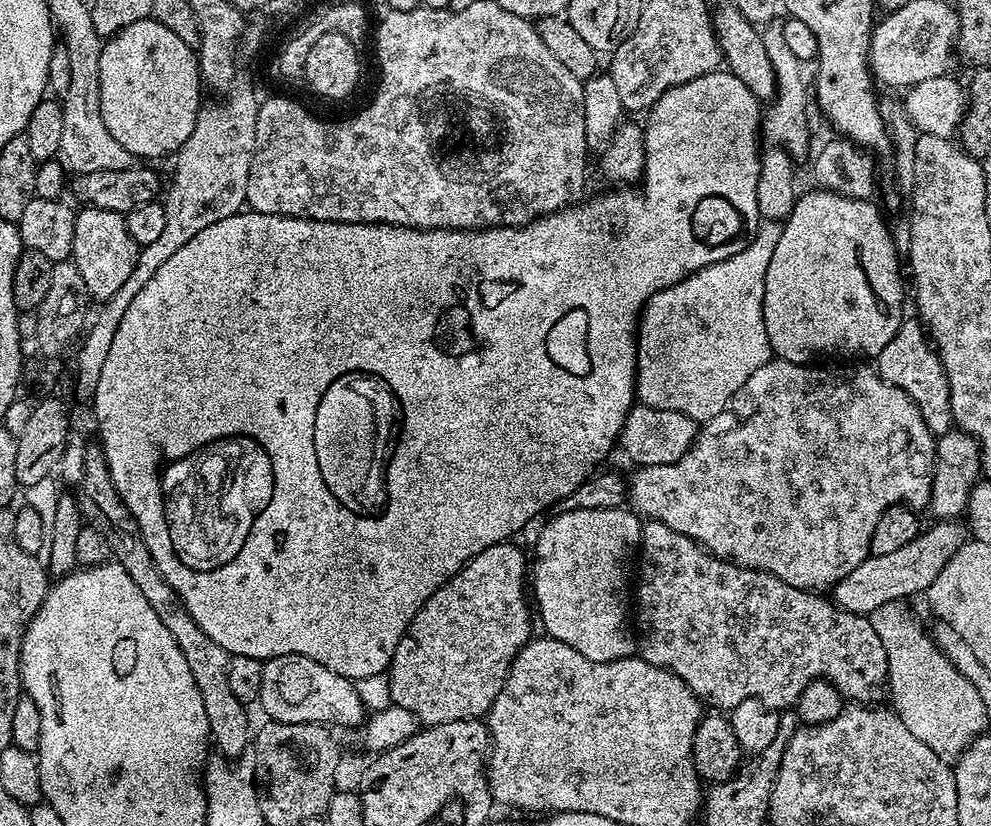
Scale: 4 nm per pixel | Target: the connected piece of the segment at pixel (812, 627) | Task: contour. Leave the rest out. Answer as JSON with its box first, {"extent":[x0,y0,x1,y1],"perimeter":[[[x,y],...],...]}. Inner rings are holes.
{"extent":[634,520,888,710],"perimeter":[[[648,520],[640,529],[640,547],[638,549],[638,564],[640,560],[640,589],[634,592],[634,624],[644,633],[638,636],[638,652],[646,662],[659,668],[669,668],[678,678],[682,678],[692,692],[700,697],[701,701],[713,704],[716,710],[731,710],[738,706],[738,702],[747,700],[761,700],[768,708],[788,710],[799,701],[802,690],[812,680],[827,678],[841,696],[852,702],[876,702],[880,696],[880,688],[885,687],[888,679],[888,655],[886,646],[882,646],[882,638],[878,638],[878,630],[874,630],[871,619],[858,612],[848,612],[840,608],[831,599],[817,594],[812,590],[795,588],[782,582],[777,576],[769,572],[762,572],[758,568],[745,568],[743,564],[735,563],[723,556],[716,556],[713,552],[703,548],[701,544],[691,540],[686,534],[672,530],[660,520]]]}

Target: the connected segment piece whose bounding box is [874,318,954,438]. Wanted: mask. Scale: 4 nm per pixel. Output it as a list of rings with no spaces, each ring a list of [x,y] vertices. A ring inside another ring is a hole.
[[[905,319],[898,334],[894,334],[890,342],[886,342],[886,350],[882,350],[880,355],[875,357],[874,364],[882,380],[901,388],[918,406],[933,436],[939,438],[953,431],[950,382],[944,373],[944,363],[940,360],[940,354],[926,335],[926,329],[919,319]]]

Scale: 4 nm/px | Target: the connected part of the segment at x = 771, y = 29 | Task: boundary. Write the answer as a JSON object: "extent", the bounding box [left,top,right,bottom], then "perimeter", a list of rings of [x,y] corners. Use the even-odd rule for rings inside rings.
{"extent":[761,17,810,162],"perimeter":[[[781,17],[773,18],[770,23],[763,25],[761,29],[761,36],[763,38],[763,46],[766,49],[766,54],[770,62],[776,68],[776,95],[774,105],[776,104],[777,116],[773,118],[768,124],[768,132],[773,136],[775,143],[783,147],[784,151],[792,157],[793,161],[800,162],[800,160],[807,161],[810,156],[810,148],[808,152],[808,100],[810,104],[810,88],[804,85],[804,68],[806,68],[805,61],[795,57],[788,49],[787,43],[783,37],[784,20]]]}

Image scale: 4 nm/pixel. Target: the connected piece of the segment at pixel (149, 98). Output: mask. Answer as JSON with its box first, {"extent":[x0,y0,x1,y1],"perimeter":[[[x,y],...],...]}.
{"extent":[100,18,202,158],"perimeter":[[[151,18],[133,20],[132,23],[121,28],[115,36],[109,36],[103,41],[100,50],[100,105],[102,106],[102,122],[106,122],[106,130],[110,130],[110,134],[114,134],[114,138],[118,138],[118,142],[122,142],[122,146],[126,146],[126,150],[133,158],[168,155],[168,157],[171,157],[180,151],[180,147],[186,142],[186,138],[190,138],[190,130],[194,130],[194,122],[198,118],[202,107],[200,88],[202,89],[200,61],[193,45],[182,42],[182,38],[178,38],[178,34],[174,34],[174,30],[170,30],[158,20]]]}

